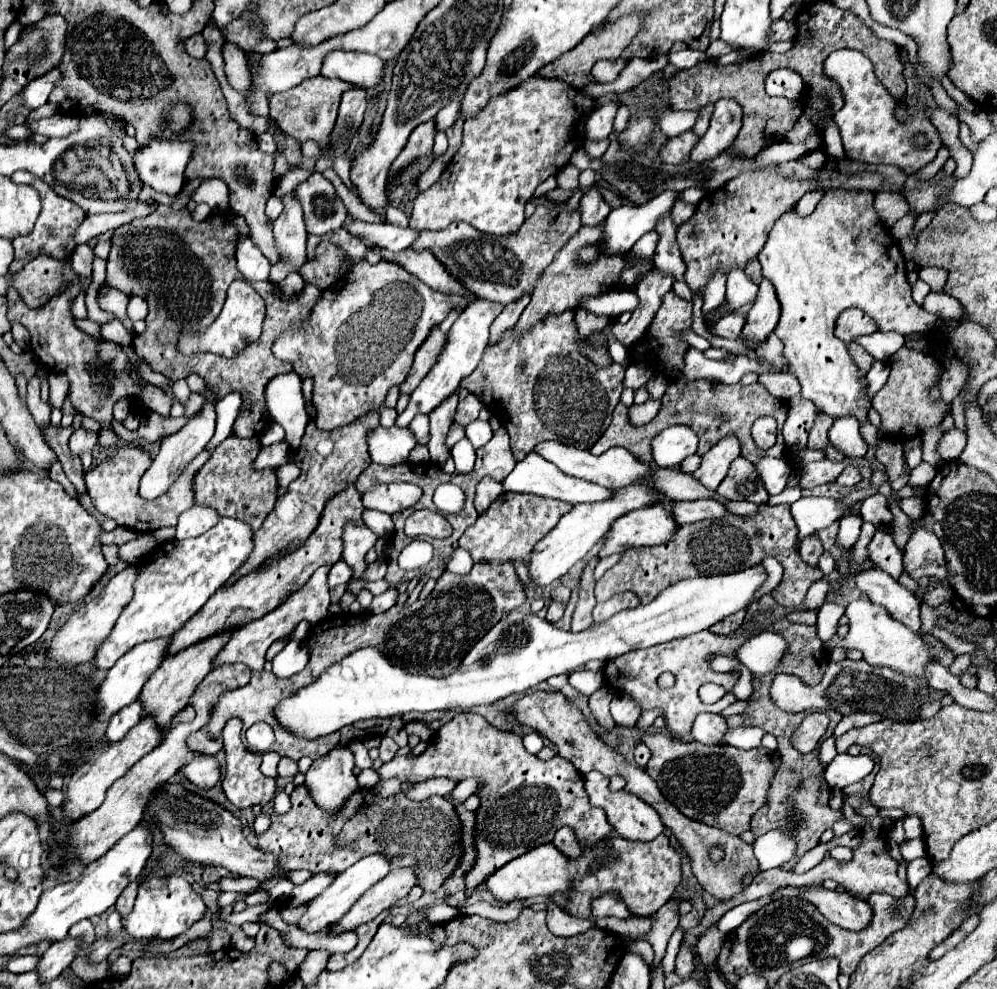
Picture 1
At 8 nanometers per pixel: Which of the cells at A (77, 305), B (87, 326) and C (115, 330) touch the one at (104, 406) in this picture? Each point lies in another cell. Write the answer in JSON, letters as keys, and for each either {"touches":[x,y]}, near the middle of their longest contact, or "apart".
{"A":{"touches":[70,302]},"B":{"touches":[84,331]},"C":{"touches":[112,341]}}

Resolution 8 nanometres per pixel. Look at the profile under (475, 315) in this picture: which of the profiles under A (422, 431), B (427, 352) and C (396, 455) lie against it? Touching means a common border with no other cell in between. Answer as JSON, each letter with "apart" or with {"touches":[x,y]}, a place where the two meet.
{"A":{"touches":[414,417]},"B":{"touches":[432,366]},"C":{"touches":[401,426]}}

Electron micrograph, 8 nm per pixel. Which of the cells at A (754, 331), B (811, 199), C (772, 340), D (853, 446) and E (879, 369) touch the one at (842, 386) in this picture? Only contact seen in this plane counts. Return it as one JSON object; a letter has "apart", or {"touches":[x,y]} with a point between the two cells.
{"A":{"touches":[776,299]},"B":{"touches":[814,208]},"C":{"touches":[782,350]},"D":{"touches":[849,415]},"E":{"touches":[868,387]}}

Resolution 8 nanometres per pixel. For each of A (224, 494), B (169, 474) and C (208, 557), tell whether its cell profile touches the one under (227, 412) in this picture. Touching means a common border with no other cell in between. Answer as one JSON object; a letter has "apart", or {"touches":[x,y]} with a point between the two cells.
{"A":{"touches":[220,443]},"B":{"touches":[215,426]},"C":"apart"}

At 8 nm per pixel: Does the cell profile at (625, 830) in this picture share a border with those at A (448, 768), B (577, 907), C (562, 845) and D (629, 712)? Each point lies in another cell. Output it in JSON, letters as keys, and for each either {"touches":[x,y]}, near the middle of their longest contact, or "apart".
{"A":{"touches":[597,806]},"B":{"touches":[638,840]},"C":"apart","D":"apart"}

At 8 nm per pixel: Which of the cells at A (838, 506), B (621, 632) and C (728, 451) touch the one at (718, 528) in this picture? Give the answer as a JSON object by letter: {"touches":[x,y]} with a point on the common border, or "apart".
{"A":{"touches":[796,527]},"B":{"touches":[700,575]},"C":"apart"}

